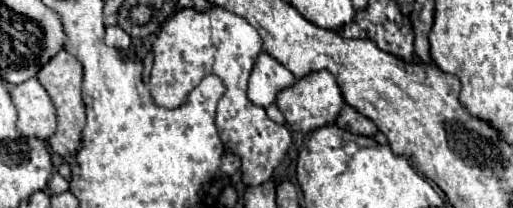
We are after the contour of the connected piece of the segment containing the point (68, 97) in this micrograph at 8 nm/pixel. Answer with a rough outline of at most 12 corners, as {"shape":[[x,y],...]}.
{"shape":[[61,49],[37,73],[57,109],[49,145],[73,155],[85,105],[81,63]]}

